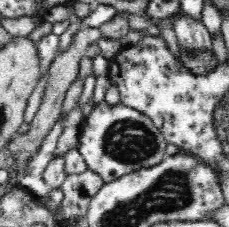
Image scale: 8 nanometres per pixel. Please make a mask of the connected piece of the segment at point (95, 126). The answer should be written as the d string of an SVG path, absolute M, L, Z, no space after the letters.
M101 102L93 108L85 119L77 149L84 156L89 169L98 172L103 177L104 182L111 182L111 180L115 180L127 172L133 172L138 168L147 168L163 160L167 154L167 144L168 140L155 126L153 119L149 119L149 116L140 110L125 106L121 102L113 106L107 106Z

